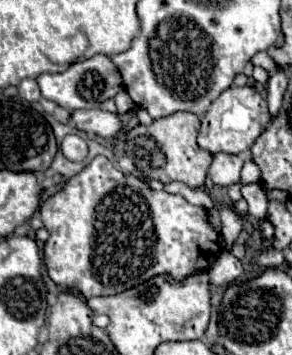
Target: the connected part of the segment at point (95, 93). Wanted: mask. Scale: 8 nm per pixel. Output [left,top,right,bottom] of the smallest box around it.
[36,55,122,111]

